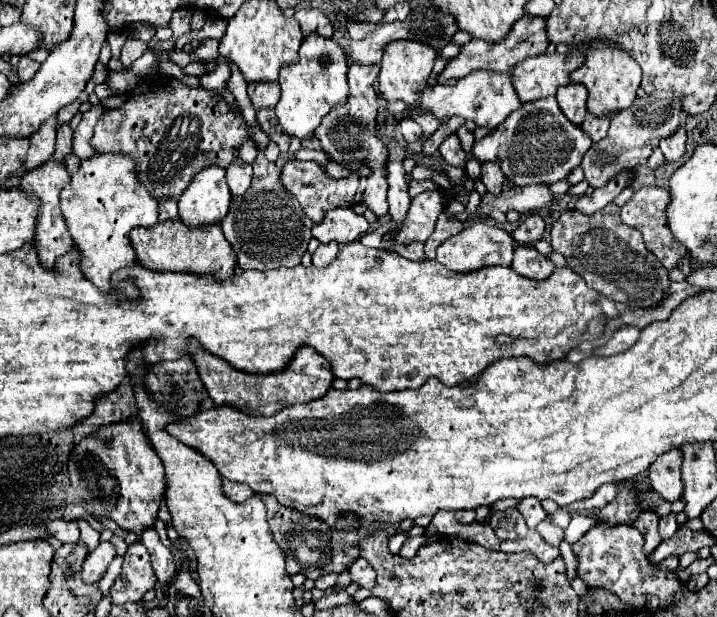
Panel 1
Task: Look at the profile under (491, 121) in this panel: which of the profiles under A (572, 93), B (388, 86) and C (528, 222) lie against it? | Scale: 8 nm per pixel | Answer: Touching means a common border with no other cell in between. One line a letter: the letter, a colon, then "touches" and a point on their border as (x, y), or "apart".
A: apart
B: touches (406, 101)
C: apart

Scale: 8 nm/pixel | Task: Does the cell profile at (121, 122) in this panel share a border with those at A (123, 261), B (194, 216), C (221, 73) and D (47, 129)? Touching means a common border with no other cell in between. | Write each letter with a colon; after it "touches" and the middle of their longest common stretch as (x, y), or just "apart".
A: touches (135, 172)
B: touches (195, 175)
C: touches (218, 92)
D: apart

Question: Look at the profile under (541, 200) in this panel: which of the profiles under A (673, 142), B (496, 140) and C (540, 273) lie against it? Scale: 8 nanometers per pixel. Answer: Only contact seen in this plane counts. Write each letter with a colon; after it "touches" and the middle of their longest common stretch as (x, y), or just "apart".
A: apart
B: touches (530, 185)
C: apart

